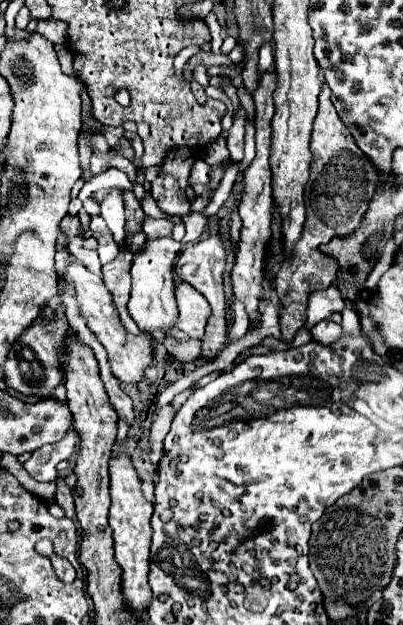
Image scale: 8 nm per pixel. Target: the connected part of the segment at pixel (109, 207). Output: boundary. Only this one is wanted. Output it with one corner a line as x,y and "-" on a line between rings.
112,189
110,197
106,197
106,203
100,205
102,207
102,217
108,225
108,229
114,235
114,241
118,243
120,251
124,251
124,199
122,199
122,191
120,189

